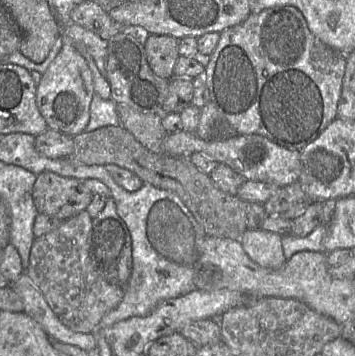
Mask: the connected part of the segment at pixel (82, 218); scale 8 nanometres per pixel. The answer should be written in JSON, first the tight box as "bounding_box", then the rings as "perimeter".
{"bounding_box":[26,210,124,333],"perimeter":[[[87,210],[63,220],[51,232],[35,238],[26,274],[40,290],[50,308],[69,329],[92,333],[101,319],[115,309],[124,297],[124,289],[105,280],[93,269],[90,260],[90,231],[93,218]]]}

